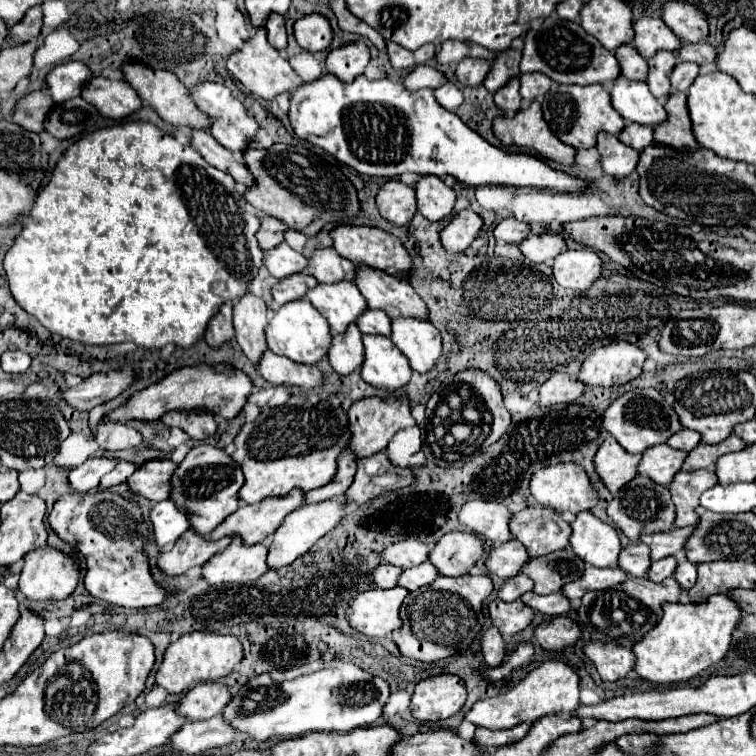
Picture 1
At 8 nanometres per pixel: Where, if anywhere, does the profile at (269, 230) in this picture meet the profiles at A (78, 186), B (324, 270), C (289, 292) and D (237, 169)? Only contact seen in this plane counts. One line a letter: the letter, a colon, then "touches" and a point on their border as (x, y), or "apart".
A: touches (256, 235)
B: apart
C: apart
D: apart

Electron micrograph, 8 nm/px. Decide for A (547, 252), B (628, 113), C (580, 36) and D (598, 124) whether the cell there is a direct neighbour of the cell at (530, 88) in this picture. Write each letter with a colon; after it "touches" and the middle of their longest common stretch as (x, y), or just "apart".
A: apart
B: apart
C: touches (540, 72)
D: touches (547, 92)

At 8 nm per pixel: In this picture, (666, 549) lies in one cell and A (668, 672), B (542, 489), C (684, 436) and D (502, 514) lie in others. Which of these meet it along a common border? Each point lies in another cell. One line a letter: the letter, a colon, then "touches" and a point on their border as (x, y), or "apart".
A: apart
B: apart
C: apart
D: apart

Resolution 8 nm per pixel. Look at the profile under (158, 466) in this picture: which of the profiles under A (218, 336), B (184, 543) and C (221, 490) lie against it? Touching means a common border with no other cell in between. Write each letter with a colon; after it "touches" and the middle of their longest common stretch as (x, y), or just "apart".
A: apart
B: apart
C: touches (169, 481)

